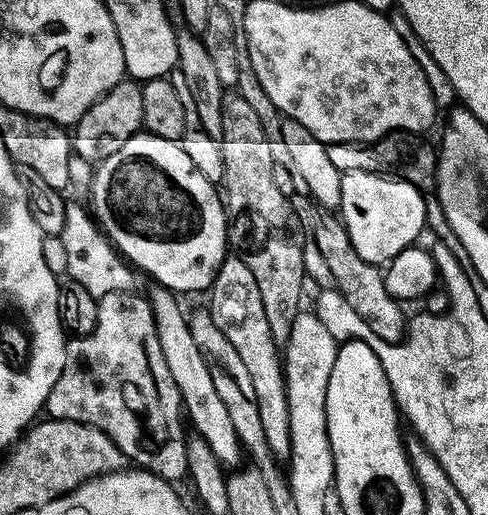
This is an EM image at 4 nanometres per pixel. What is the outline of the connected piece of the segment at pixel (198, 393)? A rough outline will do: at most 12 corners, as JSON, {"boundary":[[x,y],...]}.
{"boundary":[[152,286],[169,380],[224,468],[240,462],[232,418],[187,324],[180,296]]}

